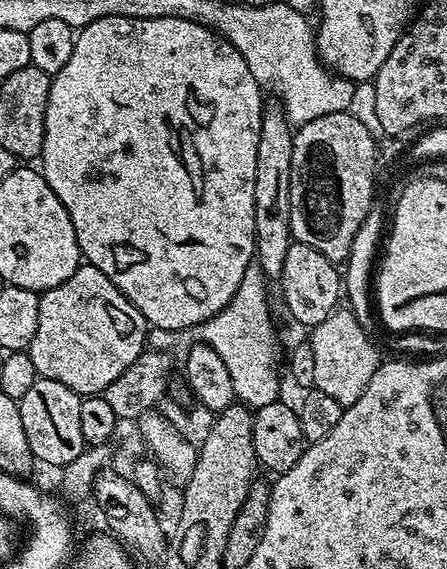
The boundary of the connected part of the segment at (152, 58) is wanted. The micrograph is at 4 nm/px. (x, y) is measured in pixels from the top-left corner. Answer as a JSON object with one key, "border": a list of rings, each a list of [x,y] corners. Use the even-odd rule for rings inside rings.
{"border":[[[98,18],[76,32],[74,54],[70,54],[66,66],[52,77],[50,98],[46,102],[46,134],[38,157],[39,163],[44,163],[42,171],[46,182],[50,190],[58,194],[58,202],[66,206],[70,222],[74,222],[81,257],[102,270],[153,329],[168,333],[195,329],[196,325],[218,315],[234,298],[247,268],[254,264],[254,166],[258,162],[262,115],[260,95],[260,83],[250,74],[246,58],[234,50],[232,43],[186,18]]]}

